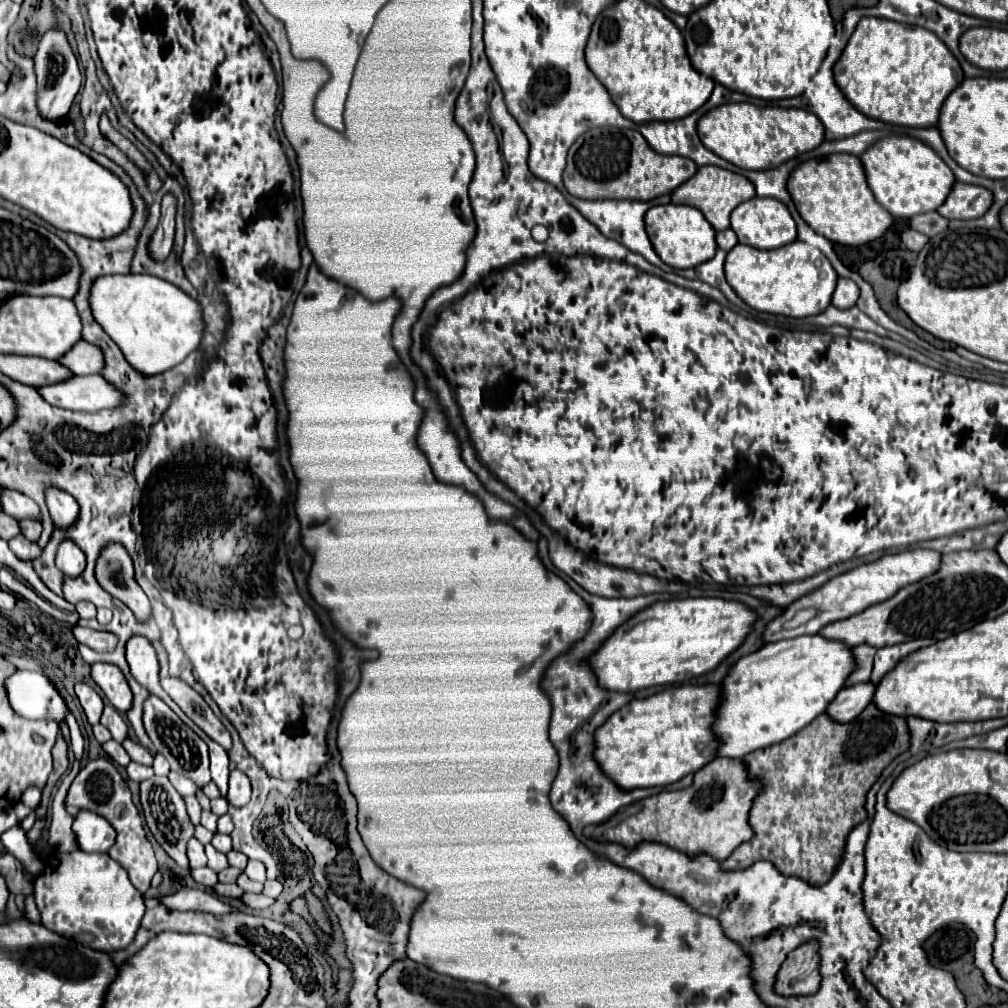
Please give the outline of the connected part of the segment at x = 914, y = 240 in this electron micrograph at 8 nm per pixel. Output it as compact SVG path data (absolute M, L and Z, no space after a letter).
M911 228L901 234L901 242L903 242L909 250L915 250L915 252L919 252L919 250L925 246L927 240L929 240L929 238L927 238L925 234L921 234L921 232L917 232L917 230L911 230Z

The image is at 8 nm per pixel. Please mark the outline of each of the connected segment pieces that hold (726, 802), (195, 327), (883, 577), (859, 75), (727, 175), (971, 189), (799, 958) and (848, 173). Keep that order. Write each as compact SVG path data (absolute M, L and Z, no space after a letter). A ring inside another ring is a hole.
M715 758L709 766L695 772L693 784L675 790L661 792L643 800L643 810L635 816L625 818L615 828L605 830L603 842L617 842L625 848L635 848L637 844L649 840L665 844L689 856L707 854L717 862L723 862L739 844L753 838L753 830L747 824L749 808L761 784L747 778L747 768L741 760Z
M111 274L97 278L91 286L89 306L97 324L103 326L121 348L133 370L143 376L161 374L183 362L185 356L199 346L205 326L197 300L169 282L145 274Z
M905 550L905 552L899 552L899 554L885 554L883 558L879 558L875 562L869 562L869 564L861 564L861 566L857 566L857 568L845 572L845 574L839 574L839 576L831 578L821 588L801 596L797 602L791 602L781 616L773 618L765 626L763 642L771 644L771 642L777 642L777 640L797 638L797 636L805 636L805 634L817 634L823 626L827 626L831 622L837 622L837 620L843 620L843 618L849 618L853 614L859 614L867 606L873 606L877 602L883 602L887 598L891 598L903 586L907 586L911 582L917 582L917 580L921 580L929 574L935 574L937 568L939 568L939 562L941 562L941 554L935 552L935 550ZM803 608L815 608L817 616L813 616L809 622L801 624L799 628L785 630L785 622L789 622L795 616L795 612L803 610Z
M865 16L857 24L853 36L849 38L843 54L833 66L833 80L843 92L843 96L865 116L897 126L929 128L937 124L939 108L945 96L955 90L957 82L963 80L963 72L957 66L957 58L949 48L929 30L919 26L905 26L901 22L883 20L875 16Z
M701 166L697 168L697 174L693 178L689 178L685 184L681 184L677 190L671 192L671 202L687 204L701 210L703 216L709 220L709 224L719 232L729 228L729 214L733 212L733 208L745 200L751 200L753 196L755 196L755 186L745 176L717 166Z
M955 182L947 200L937 208L937 212L947 220L973 220L981 218L993 202L993 194L983 186Z
M807 942L787 954L775 978L775 994L779 996L811 996L819 990L819 946Z
M829 154L801 162L789 174L787 190L801 218L831 242L847 246L867 244L883 236L893 224L893 216L871 194L861 160L851 154Z

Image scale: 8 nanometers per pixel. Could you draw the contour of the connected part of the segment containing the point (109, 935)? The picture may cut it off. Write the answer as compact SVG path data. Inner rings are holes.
M83 850L67 854L53 852L53 856L45 864L43 874L35 878L35 902L41 912L41 924L45 928L101 952L115 952L127 948L133 942L135 932L145 914L143 896L129 882L127 870L119 862L109 858L109 854L87 854Z

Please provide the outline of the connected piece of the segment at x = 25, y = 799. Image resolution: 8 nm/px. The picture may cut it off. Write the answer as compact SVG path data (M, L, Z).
M29 786L29 790L25 790L25 794L21 796L20 802L31 809L37 808L41 801L42 792L37 790L37 786Z

